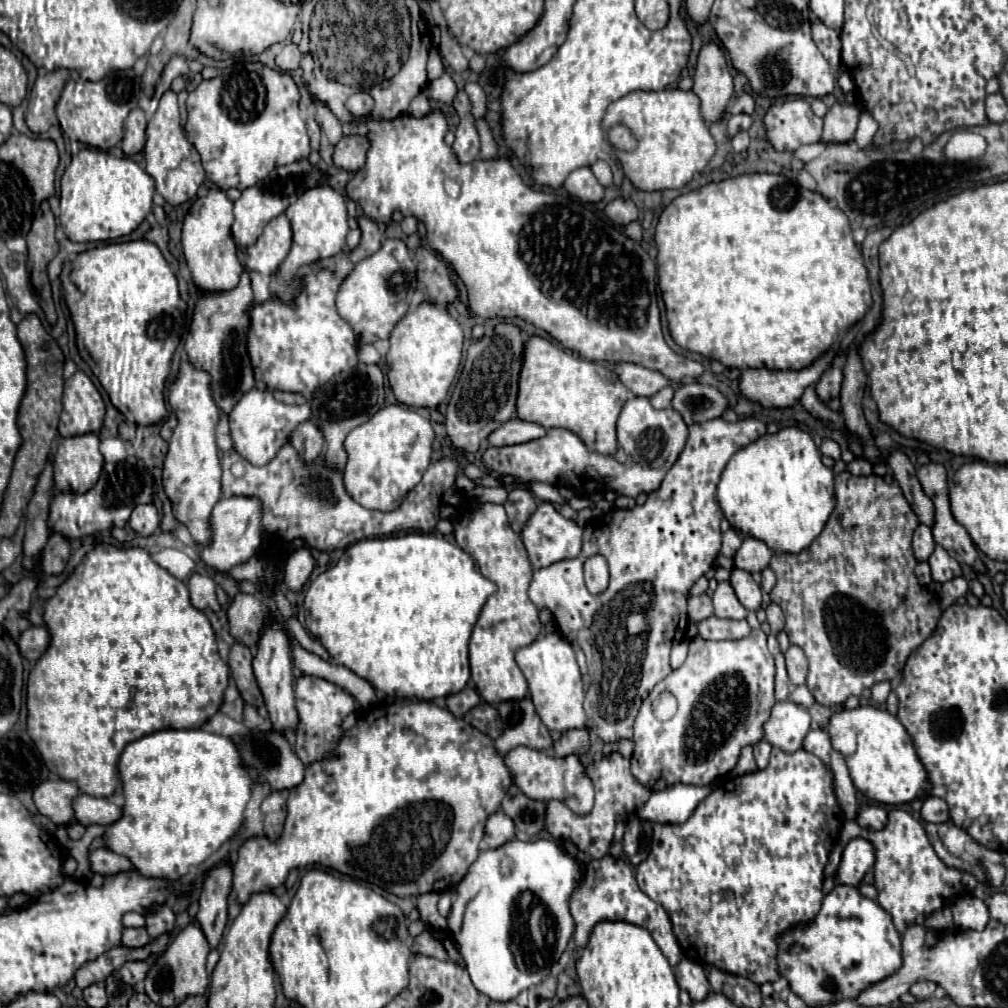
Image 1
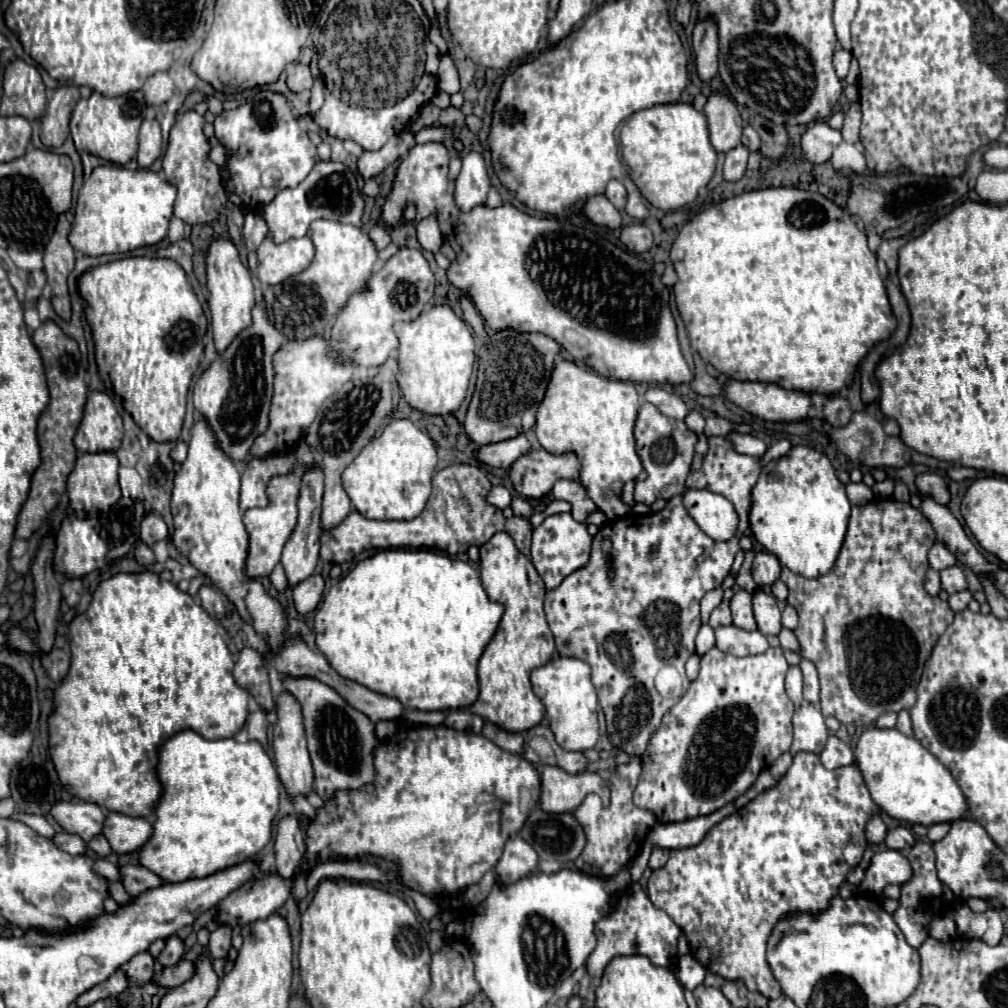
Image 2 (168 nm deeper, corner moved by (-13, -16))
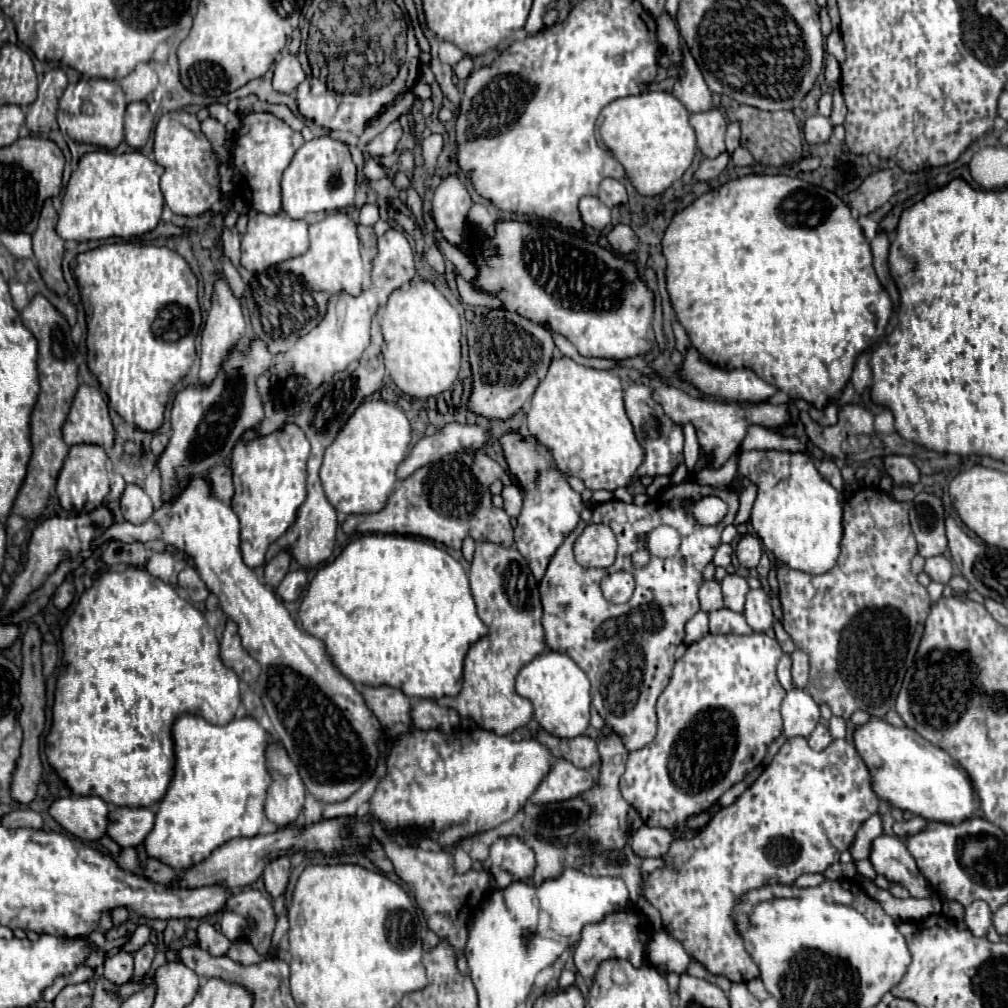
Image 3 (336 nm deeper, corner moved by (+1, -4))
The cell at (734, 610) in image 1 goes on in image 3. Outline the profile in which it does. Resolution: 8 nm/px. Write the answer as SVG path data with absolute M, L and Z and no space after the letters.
M728 574L722 580L724 604L726 604L726 608L730 608L734 612L742 612L744 610L744 602L746 602L746 594L748 592L750 592L748 580L738 576L738 574Z

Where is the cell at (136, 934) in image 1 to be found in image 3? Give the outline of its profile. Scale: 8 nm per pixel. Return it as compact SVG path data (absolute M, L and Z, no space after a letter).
M118 952L116 956L112 958L106 958L104 962L104 976L112 982L112 984L126 984L130 982L132 978L132 968L134 968L134 962L132 962L132 954L128 952Z

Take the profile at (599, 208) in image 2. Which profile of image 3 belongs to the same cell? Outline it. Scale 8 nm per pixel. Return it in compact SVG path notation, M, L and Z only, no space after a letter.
M584 196L578 204L578 210L580 210L582 222L586 226L602 230L604 226L610 224L610 208L606 204L602 204L596 196Z

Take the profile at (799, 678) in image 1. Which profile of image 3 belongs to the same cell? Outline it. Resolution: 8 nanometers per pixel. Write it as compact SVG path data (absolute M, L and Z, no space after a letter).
M794 650L792 652L792 678L794 678L796 688L806 688L808 672L810 672L808 656L802 650Z

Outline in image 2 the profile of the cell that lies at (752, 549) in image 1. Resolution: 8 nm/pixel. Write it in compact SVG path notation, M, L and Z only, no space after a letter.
M758 552L752 566L752 578L758 586L770 586L780 578L780 562L770 552Z

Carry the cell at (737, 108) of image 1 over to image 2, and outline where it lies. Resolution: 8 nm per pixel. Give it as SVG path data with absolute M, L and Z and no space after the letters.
M748 124L746 128L744 128L744 136L742 136L742 142L750 148L750 150L758 150L760 148L760 136L758 136L758 132Z

